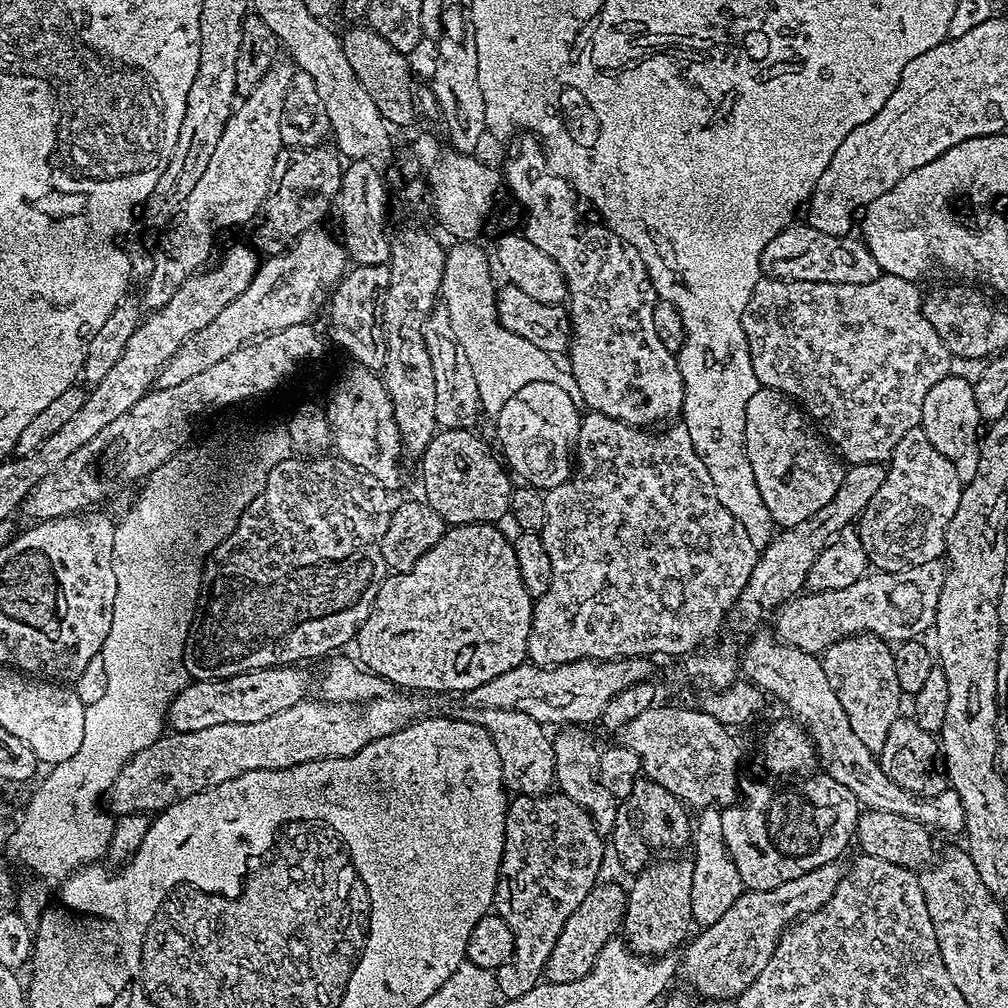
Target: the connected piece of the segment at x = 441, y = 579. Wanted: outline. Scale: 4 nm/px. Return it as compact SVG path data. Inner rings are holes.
M457 524L449 527L444 537L434 545L408 572L398 572L389 575L378 590L378 598L374 598L374 606L356 632L354 648L360 651L359 663L363 664L369 672L375 673L391 685L398 684L399 689L412 690L417 688L420 692L460 692L466 694L482 682L490 682L490 678L498 678L498 674L506 674L506 670L514 670L514 666L525 663L528 654L528 639L532 629L532 606L534 598L522 586L522 574L518 574L518 558L514 558L512 540L499 532L496 524Z

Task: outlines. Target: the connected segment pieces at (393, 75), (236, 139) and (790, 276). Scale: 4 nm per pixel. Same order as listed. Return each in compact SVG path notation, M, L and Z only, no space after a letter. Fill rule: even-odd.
M352 26L348 33L343 33L346 62L350 62L350 70L362 82L366 94L370 94L374 106L384 115L389 125L408 124L417 119L416 92L412 88L412 68L408 65L409 57L403 52L394 50L386 38L382 38L367 26Z
M275 59L251 94L233 107L226 130L222 130L222 139L218 141L202 179L186 197L182 218L173 220L163 233L164 248L151 253L152 272L142 284L145 309L166 306L182 282L191 280L213 259L212 247L219 232L236 228L239 224L251 225L259 216L262 198L266 198L266 190L270 190L274 158L278 158L280 149L285 147L280 125L293 73L291 59Z
M793 222L773 238L760 255L760 271L769 280L830 282L849 286L867 286L881 279L882 273L874 254L859 235L824 234L806 222Z

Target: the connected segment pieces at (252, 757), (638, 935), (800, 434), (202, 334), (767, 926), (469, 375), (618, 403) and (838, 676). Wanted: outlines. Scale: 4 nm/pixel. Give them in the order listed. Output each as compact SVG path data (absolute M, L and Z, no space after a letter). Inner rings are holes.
M398 695L402 696L379 696L359 706L332 704L323 698L305 698L290 706L290 710L281 710L280 713L265 718L263 722L234 722L226 726L210 726L206 730L165 734L146 746L146 750L138 750L138 754L134 754L134 758L130 758L122 766L122 770L118 770L118 778L114 778L112 789L106 797L107 803L110 808L112 803L111 811L117 817L159 814L172 804L180 804L202 790L218 786L230 778L238 778L238 774L246 774L250 770L278 770L322 758L353 756L358 754L358 750L362 750L362 746L370 746L370 742L384 738L388 732L402 730L417 719L416 704L408 697L411 695Z
M680 854L665 856L668 857L660 862L654 860L647 863L643 871L633 877L632 888L629 887L627 893L628 904L624 913L623 933L628 933L626 940L632 951L649 958L677 951L689 939L694 926L692 861L688 858L683 860Z
M761 386L747 402L744 444L759 494L777 527L797 525L826 506L838 492L845 465L825 443L815 442L804 410L784 392Z
M317 226L300 235L288 251L277 256L268 256L256 269L256 277L210 322L210 326L202 326L198 334L186 338L182 346L162 366L156 375L155 387L169 388L187 382L194 374L202 374L202 370L210 370L210 366L222 362L226 354L234 354L244 344L265 334L281 332L286 326L307 324L316 312L316 299L320 291L329 284L335 285L349 271L350 257L344 250L343 243L336 240L324 229Z
M836 862L823 864L818 870L810 870L810 874L802 874L802 878L790 878L790 882L774 886L772 892L744 890L718 922L701 927L687 943L684 957L681 955L678 960L682 980L684 976L694 991L706 996L729 999L741 996L746 986L766 970L766 962L770 962L784 929L830 902L834 890L838 890L840 866Z
M443 306L433 308L424 327L426 350L430 350L430 366L434 366L434 410L436 423L441 429L473 427L472 423L482 412L482 401L478 394L478 382L474 382L474 370L460 348L460 339L454 334L452 319Z
M528 134L521 135L521 137L521 140L509 150L504 164L502 163L502 180L507 191L509 188L513 198L524 207L524 224L528 227L526 229L528 240L534 242L534 246L538 246L538 250L550 254L550 258L554 258L554 262L558 262L558 268L562 270L562 274L566 278L568 286L566 307L568 317L572 320L572 346L570 349L572 364L570 363L570 371L578 382L578 390L582 390L583 407L588 412L606 414L615 420L621 420L623 424L631 424L633 428L642 429L647 429L649 426L660 426L679 417L684 406L684 379L680 373L677 357L670 350L666 350L666 346L662 346L662 338L658 338L658 333L654 328L654 306L658 297L656 288L652 285L650 274L646 270L646 262L642 262L642 254L638 254L638 250L633 244L626 242L618 234L614 234L614 230L608 228L607 224L601 220L600 213L578 194L578 190L570 181L552 172L551 168L548 167L548 160L544 156L544 150L539 140Z
M862 632L858 636L847 636L824 649L822 661L830 687L837 694L850 718L851 729L871 752L878 754L886 746L886 734L890 726L902 715L898 686L898 674L894 671L894 648L881 636Z

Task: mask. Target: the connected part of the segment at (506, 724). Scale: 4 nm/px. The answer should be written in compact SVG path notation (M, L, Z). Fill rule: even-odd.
M464 706L464 709L458 712L458 716L461 720L469 720L482 725L490 734L498 750L500 774L504 777L504 786L509 793L537 797L545 795L555 785L553 737L549 734L547 736L544 733L547 732L545 725L530 718L530 714L524 714L518 710Z

